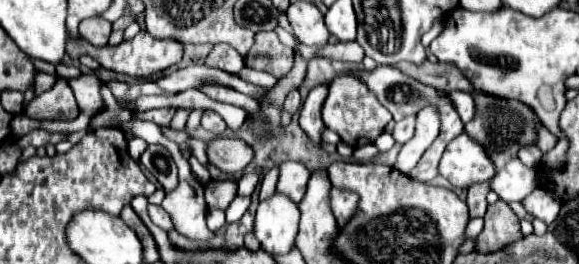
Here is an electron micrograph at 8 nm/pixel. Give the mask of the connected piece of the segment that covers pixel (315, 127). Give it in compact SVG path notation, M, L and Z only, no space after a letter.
M319 83L315 85L305 103L303 103L303 109L301 109L301 117L299 117L299 125L301 129L307 133L307 137L317 145L321 147L321 133L325 129L325 123L321 119L321 109L323 109L323 103L325 103L325 97L329 93L329 83Z

